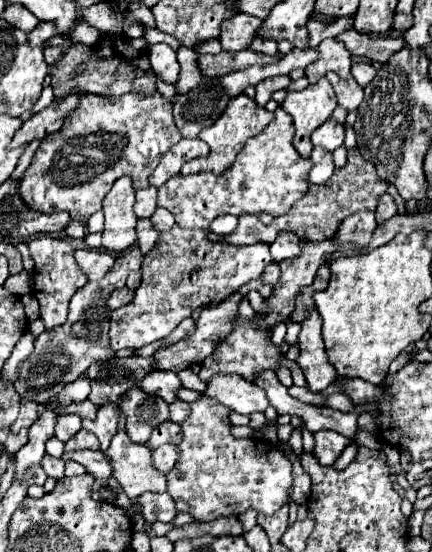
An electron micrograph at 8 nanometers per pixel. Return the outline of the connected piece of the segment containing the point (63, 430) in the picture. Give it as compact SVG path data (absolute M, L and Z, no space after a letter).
M61 415L61 419L57 421L57 427L55 427L55 437L59 441L67 443L79 429L81 429L81 417L77 417L77 415Z

